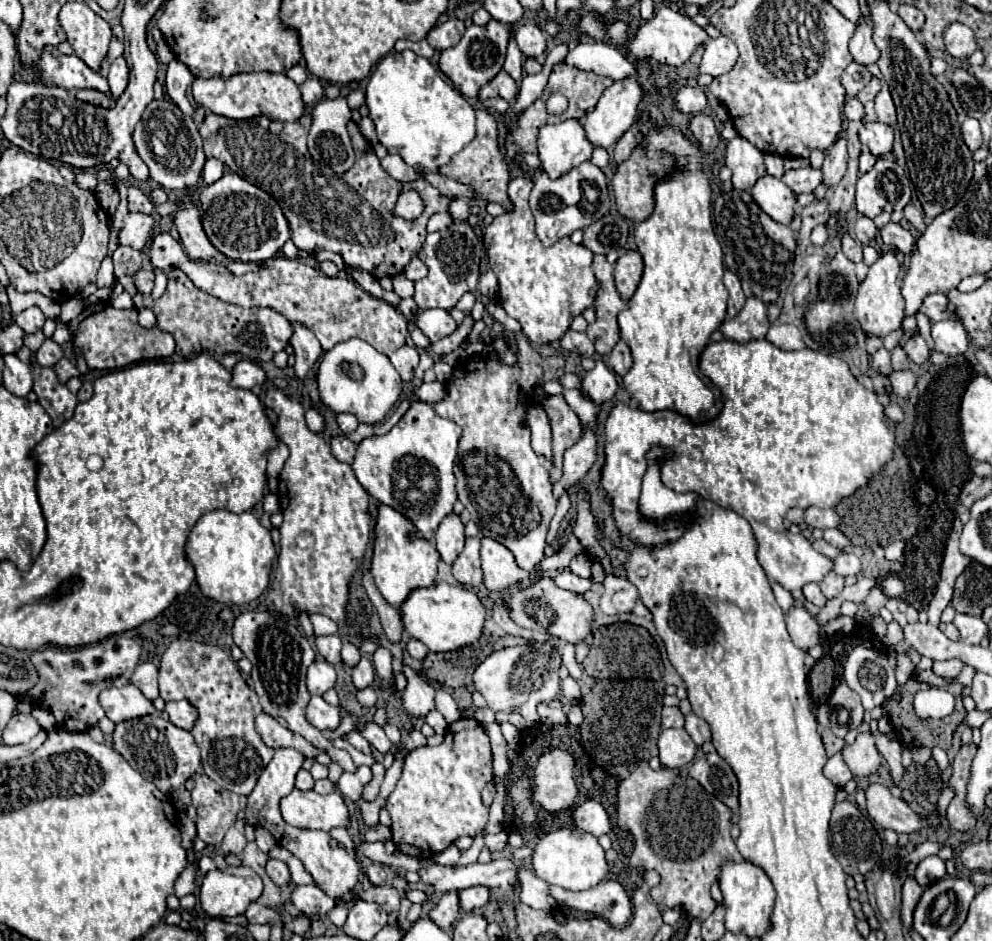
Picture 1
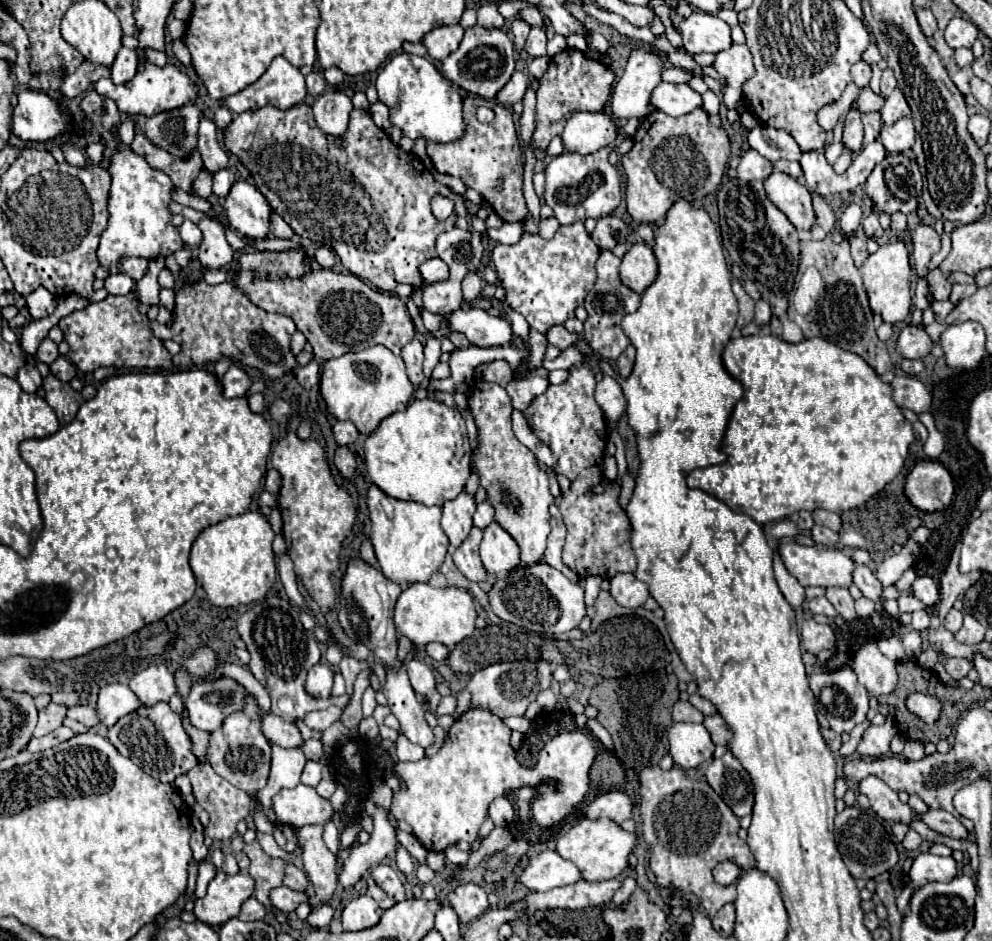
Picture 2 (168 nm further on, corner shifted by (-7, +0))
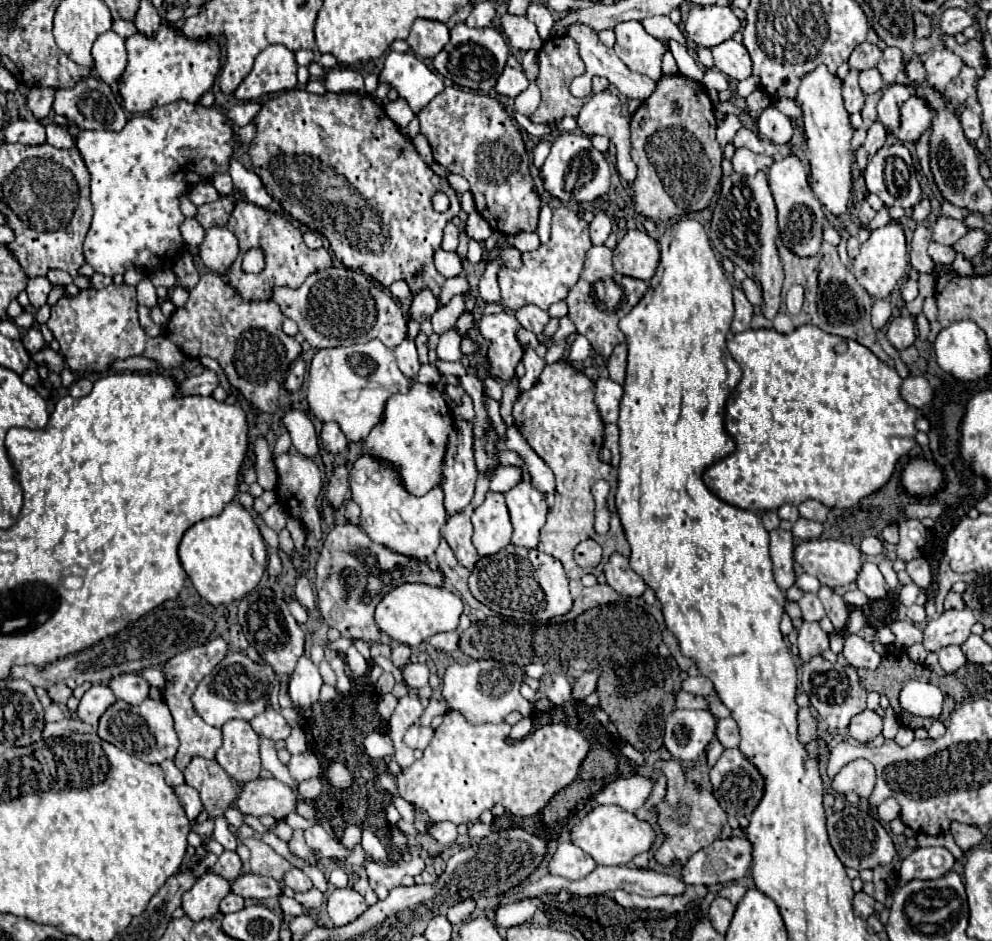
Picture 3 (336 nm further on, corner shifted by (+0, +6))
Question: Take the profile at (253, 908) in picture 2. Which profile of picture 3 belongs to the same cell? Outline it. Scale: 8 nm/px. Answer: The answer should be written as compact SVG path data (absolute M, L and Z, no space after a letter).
M229 893L223 901L221 901L221 905L219 905L219 913L235 913L235 911L239 911L239 909L243 909L245 907L245 901L243 901L243 897L239 897L239 895L235 895L235 893Z

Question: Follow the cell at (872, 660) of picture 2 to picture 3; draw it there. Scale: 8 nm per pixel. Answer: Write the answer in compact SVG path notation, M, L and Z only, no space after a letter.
M849 635L845 639L843 657L857 669L877 669L881 661L881 655L861 635Z

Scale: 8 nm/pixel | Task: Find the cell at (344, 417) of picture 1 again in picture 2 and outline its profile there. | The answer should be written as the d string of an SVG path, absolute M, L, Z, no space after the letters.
M336 421L332 429L334 429L334 437L340 445L352 445L360 435L352 421Z

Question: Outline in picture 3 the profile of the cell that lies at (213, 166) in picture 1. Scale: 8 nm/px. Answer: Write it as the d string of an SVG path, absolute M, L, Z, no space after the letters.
M227 173L215 175L215 177L211 179L211 183L213 183L213 187L219 191L219 195L223 195L223 197L233 193L233 181L231 181L231 177L229 177Z

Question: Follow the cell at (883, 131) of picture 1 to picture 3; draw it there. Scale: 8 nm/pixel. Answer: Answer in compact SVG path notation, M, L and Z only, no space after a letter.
M911 95L901 107L901 127L899 131L895 131L895 137L903 143L917 141L929 129L933 115L937 113L933 111L933 107L929 107L929 103L925 103L925 99Z

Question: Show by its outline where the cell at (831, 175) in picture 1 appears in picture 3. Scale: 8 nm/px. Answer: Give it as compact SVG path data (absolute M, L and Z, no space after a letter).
M849 71L849 75L845 77L843 81L843 101L845 101L845 109L853 115L853 113L859 113L863 103L865 103L865 95L857 83L857 77L859 77L859 71Z

